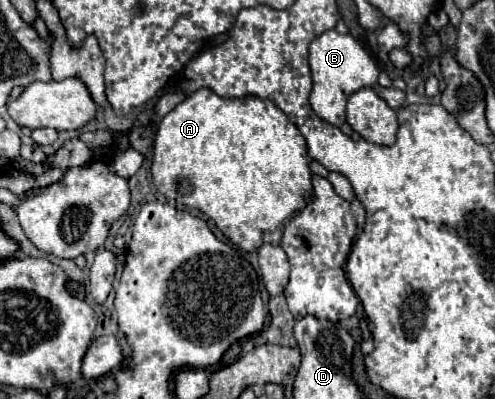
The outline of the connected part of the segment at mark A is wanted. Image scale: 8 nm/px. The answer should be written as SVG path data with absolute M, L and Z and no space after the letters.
M211 89L195 91L157 121L151 177L165 197L201 209L225 237L245 251L257 251L263 243L279 245L285 223L307 205L311 193L307 145L289 117L267 99L223 99Z

